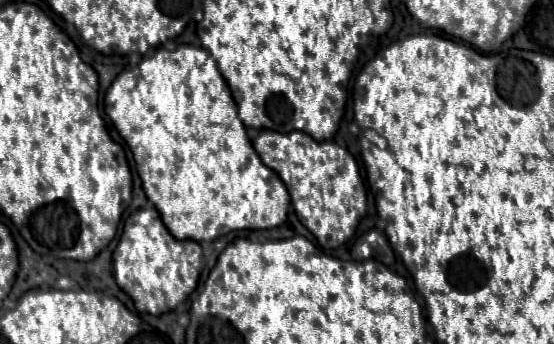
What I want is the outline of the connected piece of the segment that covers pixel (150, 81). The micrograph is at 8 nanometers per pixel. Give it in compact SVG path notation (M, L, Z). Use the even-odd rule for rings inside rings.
M180 45L174 51L158 49L136 65L136 73L128 69L114 79L106 91L104 105L106 115L132 149L146 197L156 205L164 225L176 239L212 241L236 229L272 229L286 221L290 207L288 189L248 143L230 87L220 71L216 73L216 61L206 49L194 45Z

